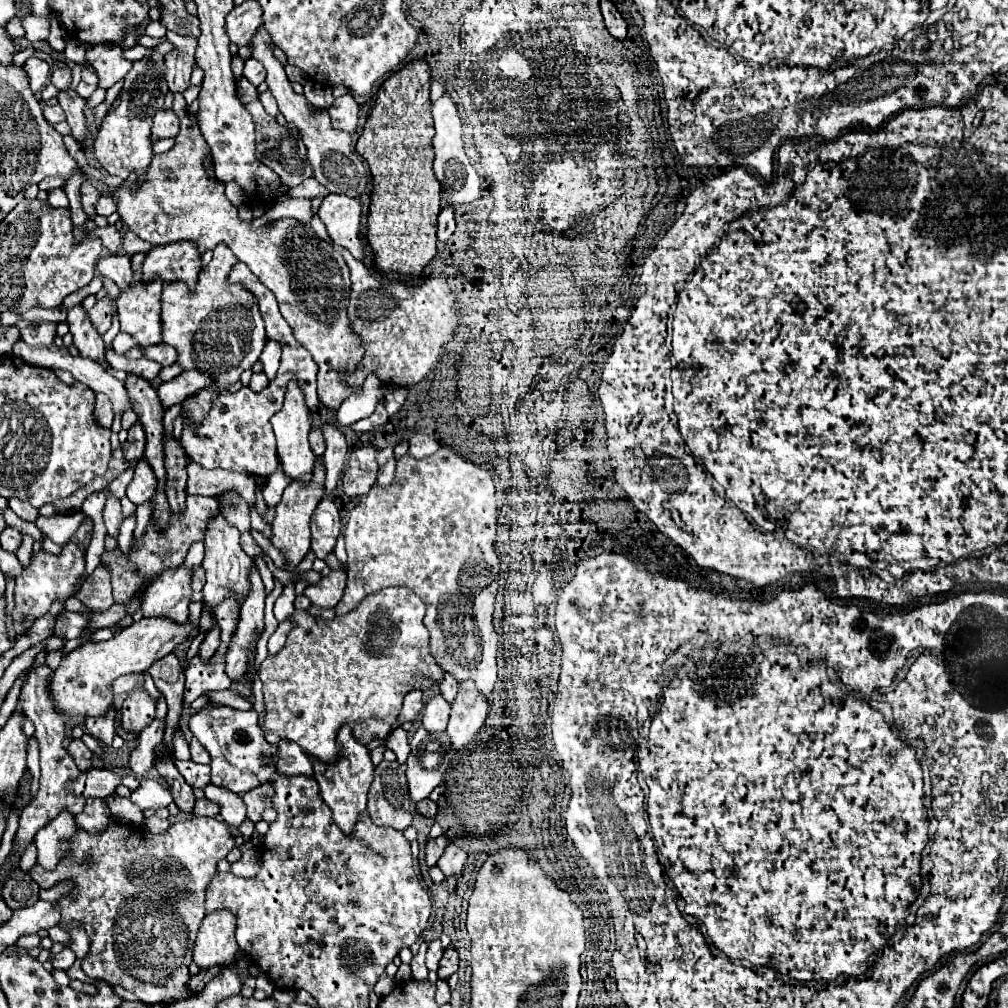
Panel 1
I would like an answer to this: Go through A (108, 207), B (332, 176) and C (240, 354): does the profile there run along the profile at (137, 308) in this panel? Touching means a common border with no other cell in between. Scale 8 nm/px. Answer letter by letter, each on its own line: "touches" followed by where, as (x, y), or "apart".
A: apart
B: apart
C: touches (159, 313)

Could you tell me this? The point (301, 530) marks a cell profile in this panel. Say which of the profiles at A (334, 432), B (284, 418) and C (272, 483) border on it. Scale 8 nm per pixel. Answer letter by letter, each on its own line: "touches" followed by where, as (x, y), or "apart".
A: touches (324, 475)
B: touches (310, 477)
C: touches (279, 500)

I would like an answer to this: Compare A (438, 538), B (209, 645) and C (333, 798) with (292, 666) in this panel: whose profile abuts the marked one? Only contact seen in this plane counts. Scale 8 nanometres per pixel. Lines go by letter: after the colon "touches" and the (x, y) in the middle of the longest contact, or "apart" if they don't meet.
A: touches (423, 616)
B: apart
C: touches (340, 745)

